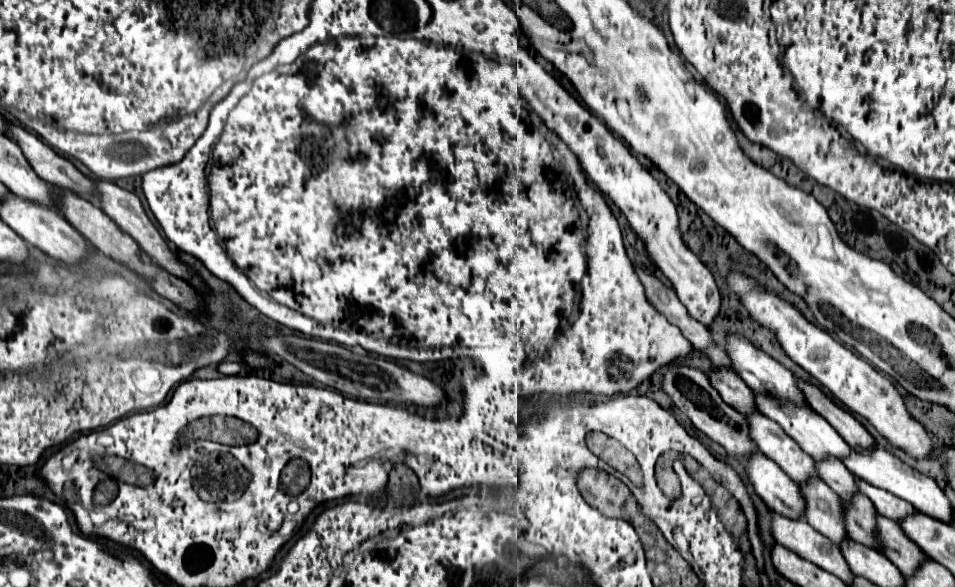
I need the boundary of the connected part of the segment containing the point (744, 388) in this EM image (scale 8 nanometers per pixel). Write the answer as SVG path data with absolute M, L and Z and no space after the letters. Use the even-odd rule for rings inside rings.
M714 369L712 373L708 373L708 379L718 389L722 399L728 401L742 415L758 411L752 405L752 393L754 391L748 385L744 385L744 381L740 381L740 377L736 377L736 373L730 373L728 369L724 369L724 371L722 369Z

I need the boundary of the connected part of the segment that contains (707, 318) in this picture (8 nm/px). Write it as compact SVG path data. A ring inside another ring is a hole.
M524 53L520 59L514 61L514 65L522 97L546 121L546 125L554 129L560 139L576 153L582 169L598 185L598 189L608 195L628 217L632 229L642 237L654 263L672 281L678 299L688 309L688 315L710 327L720 311L720 291L708 267L684 245L678 231L676 205L658 185L658 181L648 173L648 169L644 169L638 159L626 149L626 145L616 139L598 117L594 117L570 93L566 93L562 85L552 75L548 75L530 55Z

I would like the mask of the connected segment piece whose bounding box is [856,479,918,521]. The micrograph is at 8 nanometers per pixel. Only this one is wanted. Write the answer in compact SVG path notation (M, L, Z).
M860 479L856 483L858 483L860 493L868 495L874 501L878 513L884 513L884 517L888 517L888 519L900 521L900 517L908 517L912 513L918 513L908 501L904 501L904 499L900 499L900 497L884 491L884 489L872 487L872 485L868 485L866 481L860 481Z

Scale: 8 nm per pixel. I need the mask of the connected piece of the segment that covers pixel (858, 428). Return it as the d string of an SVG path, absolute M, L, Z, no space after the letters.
M798 381L798 387L804 391L810 407L816 409L816 413L820 413L852 449L864 451L876 445L874 437L848 411L840 409L830 397L826 397L818 387L802 381Z

